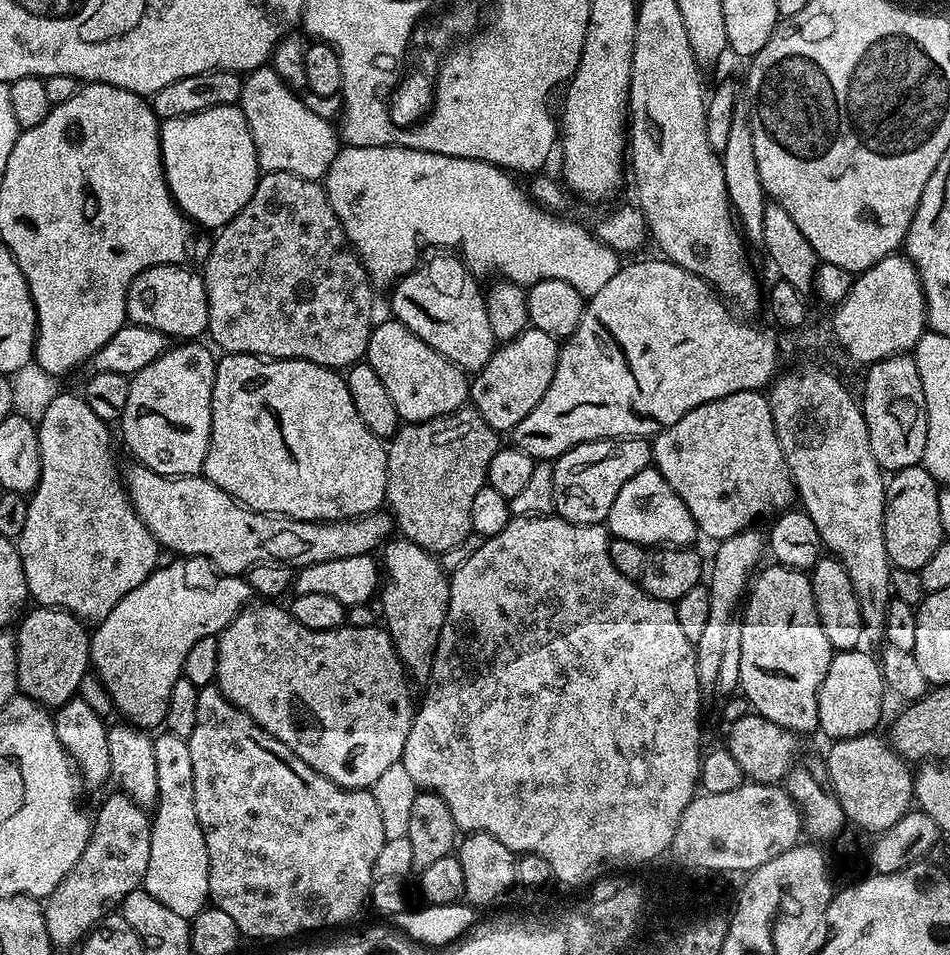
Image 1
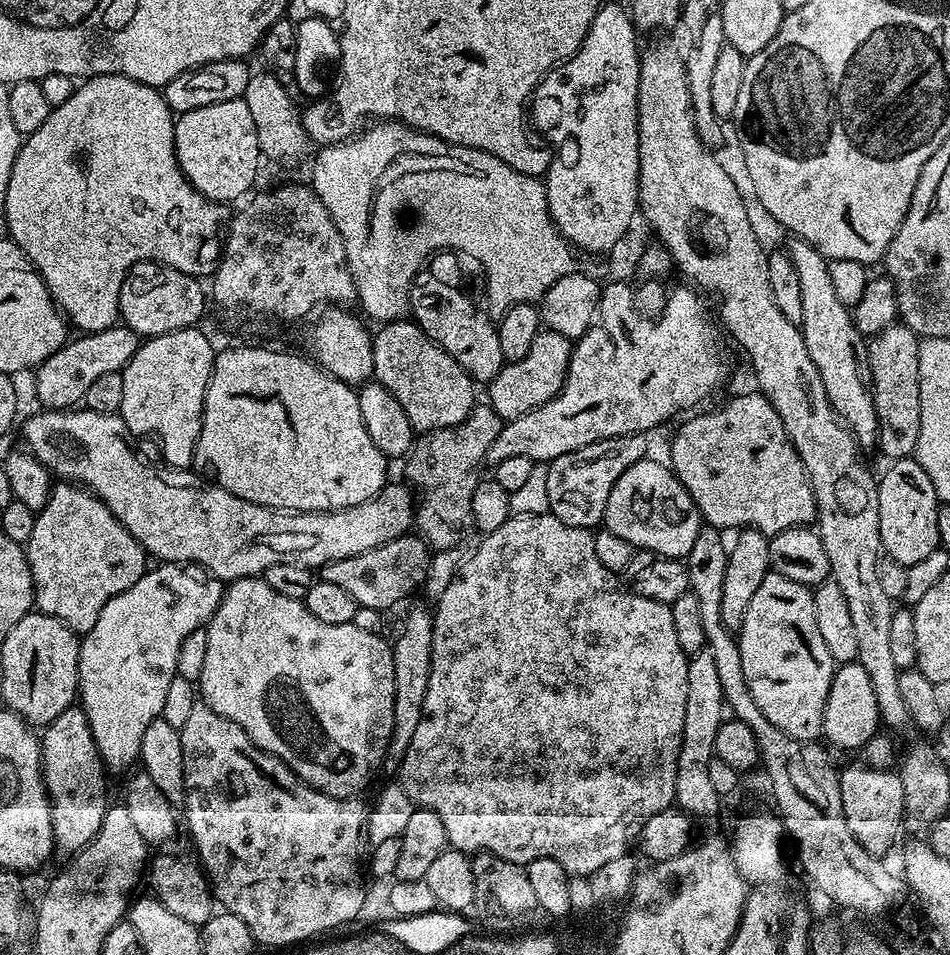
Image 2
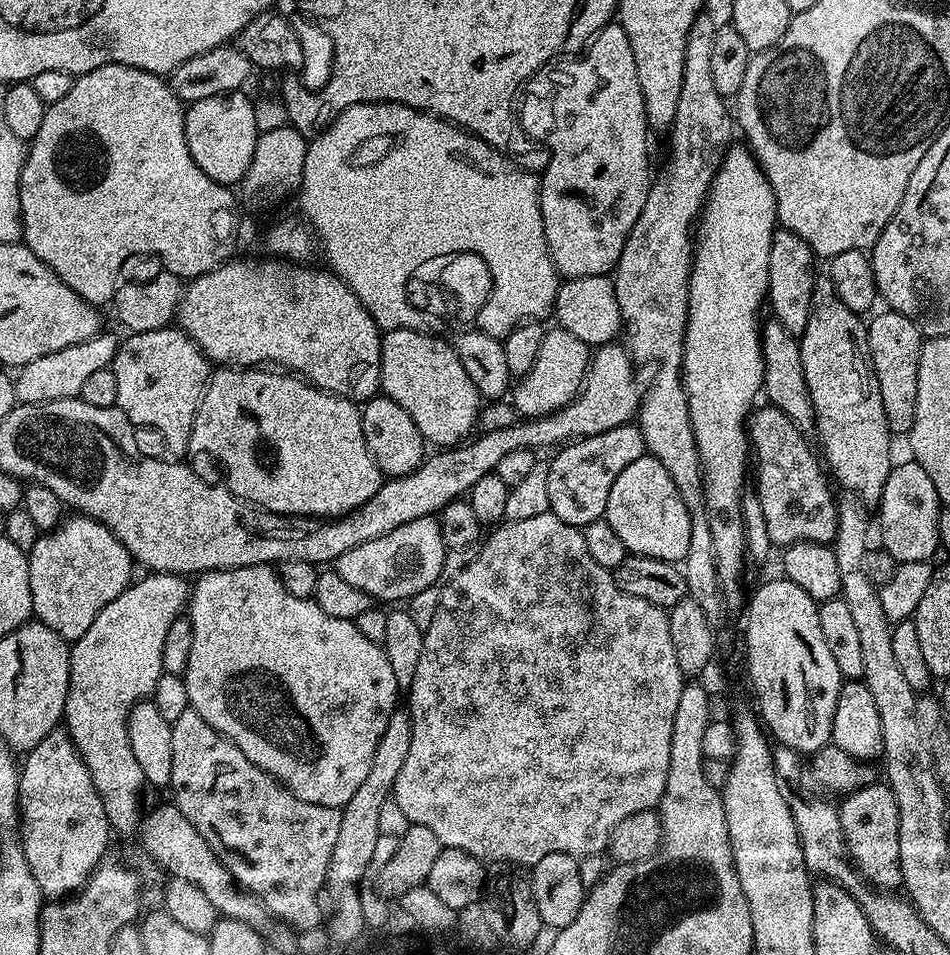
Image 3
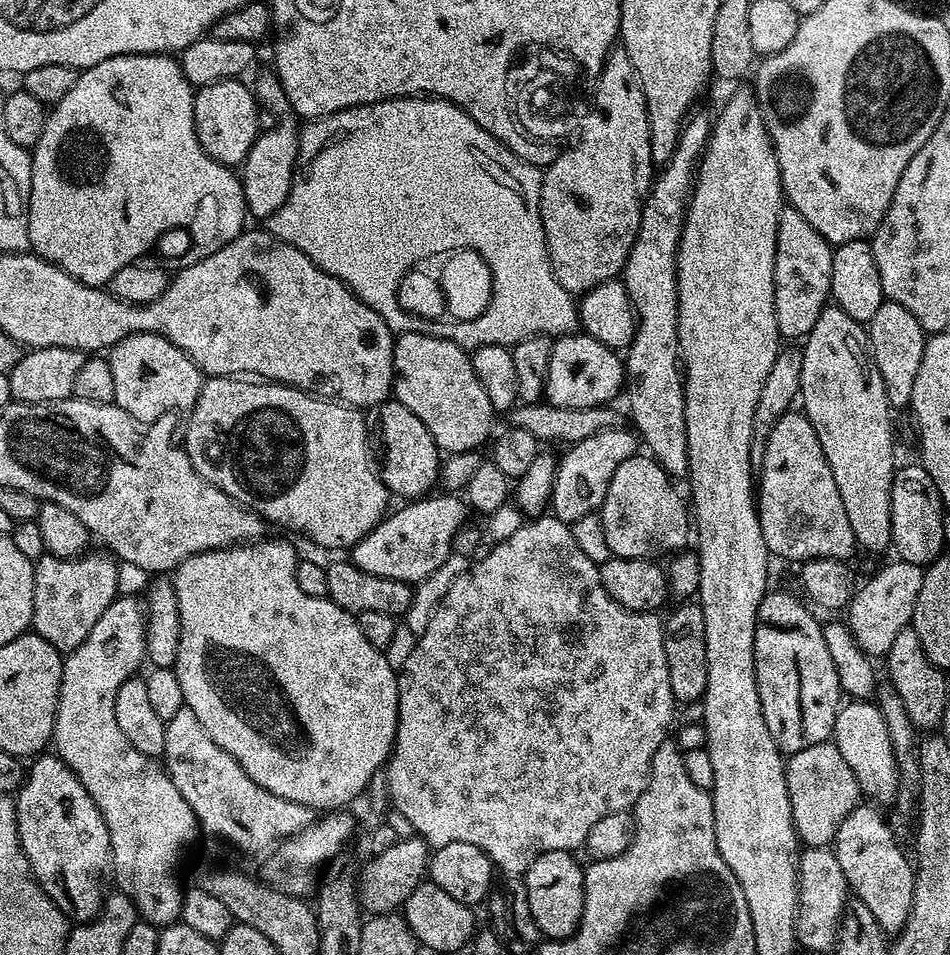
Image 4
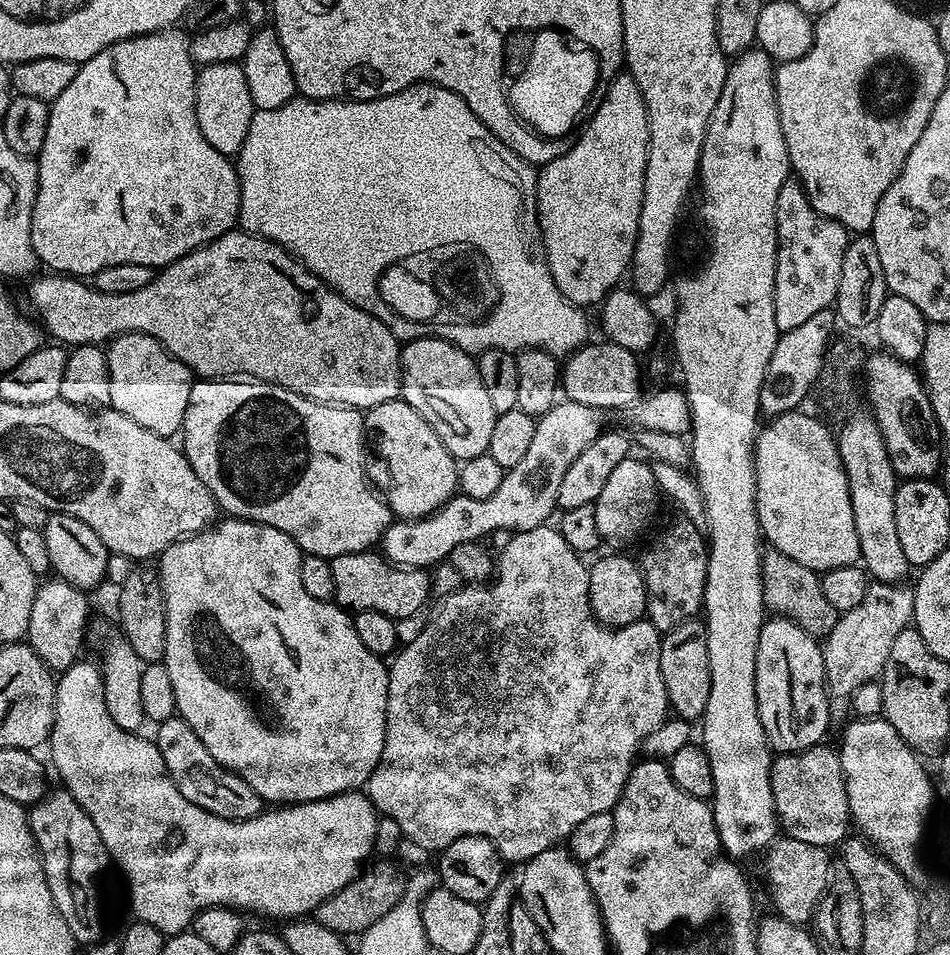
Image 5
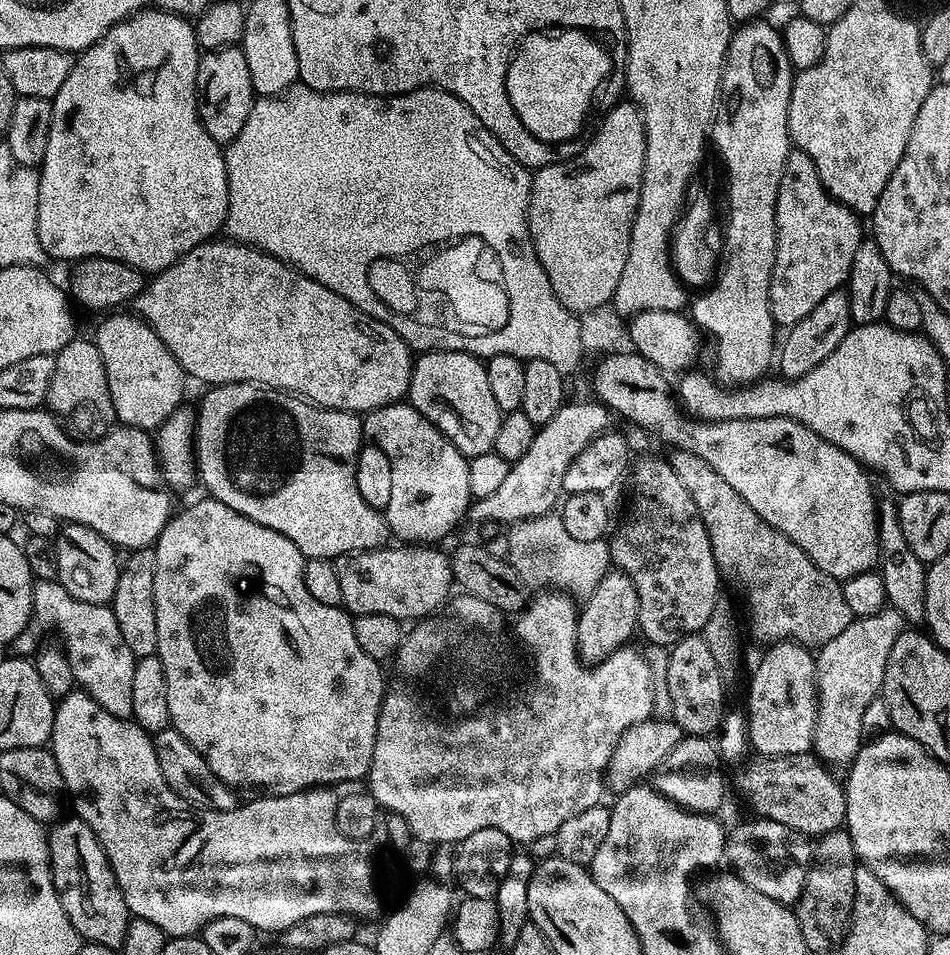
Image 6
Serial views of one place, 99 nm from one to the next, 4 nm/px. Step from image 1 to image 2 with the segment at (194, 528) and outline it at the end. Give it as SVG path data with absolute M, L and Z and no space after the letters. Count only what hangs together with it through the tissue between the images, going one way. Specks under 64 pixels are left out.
M86 407L79 410L36 410L24 424L23 447L38 458L53 477L83 486L97 496L116 515L118 522L134 534L149 557L157 556L157 561L169 564L195 564L221 582L260 576L270 566L278 566L278 562L294 562L298 566L320 570L330 562L354 558L354 554L366 554L366 550L394 542L394 538L405 535L414 524L414 496L412 500L407 483L389 482L374 494L374 498L366 498L366 502L358 502L358 506L329 512L289 512L238 498L215 482L207 484L192 470L167 466L151 468L132 453L128 435L126 422L115 412L91 412Z

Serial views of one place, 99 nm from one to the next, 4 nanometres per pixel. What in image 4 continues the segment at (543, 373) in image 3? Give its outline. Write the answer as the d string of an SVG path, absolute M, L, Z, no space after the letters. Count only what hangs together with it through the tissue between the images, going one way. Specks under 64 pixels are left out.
M569 334L552 340L550 350L550 370L546 370L546 386L544 400L554 406L567 408L589 408L590 406L608 406L613 403L616 395L621 395L626 384L626 364L621 353L608 348L602 342L583 334Z

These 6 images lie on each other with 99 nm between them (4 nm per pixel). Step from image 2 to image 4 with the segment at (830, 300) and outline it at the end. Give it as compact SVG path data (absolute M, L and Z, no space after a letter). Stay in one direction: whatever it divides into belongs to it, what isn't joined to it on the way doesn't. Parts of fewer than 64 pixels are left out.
M826 306L822 310L822 314L818 314L818 322L814 322L814 330L808 332L803 344L798 395L799 403L804 403L802 415L810 422L810 426L814 426L814 434L818 434L818 442L822 442L822 454L826 454L826 462L830 462L830 470L834 474L834 482L838 482L838 494L842 494L842 506L846 506L846 518L850 518L850 530L854 530L854 538L857 545L863 551L865 548L868 552L889 551L892 548L890 490L892 489L892 474L898 467L896 456L892 453L892 415L894 415L894 409L886 398L886 386L882 382L882 374L878 374L878 366L872 357L872 348L868 345L868 329L861 321L850 318L850 314L846 314L846 310L835 306Z

